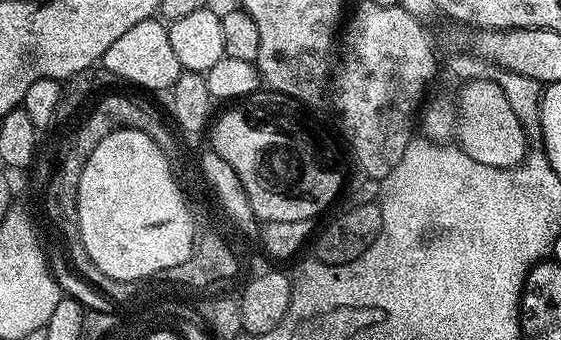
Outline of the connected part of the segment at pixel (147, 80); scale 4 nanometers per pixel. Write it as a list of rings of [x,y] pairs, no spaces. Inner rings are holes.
[[[156,16],[134,24],[130,32],[122,32],[122,36],[118,36],[118,40],[106,48],[102,66],[129,87],[141,86],[144,90],[163,92],[170,91],[181,74],[178,56],[174,56],[174,48],[170,48],[168,26]]]

